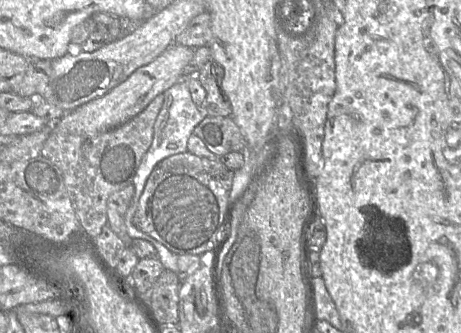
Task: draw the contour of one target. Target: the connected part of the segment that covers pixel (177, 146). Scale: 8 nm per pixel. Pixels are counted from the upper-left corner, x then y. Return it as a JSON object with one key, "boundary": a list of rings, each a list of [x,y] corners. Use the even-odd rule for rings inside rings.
{"boundary":[[[181,79],[179,82],[177,82],[168,90],[166,90],[163,93],[163,95],[164,95],[164,102],[154,124],[154,134],[153,134],[152,144],[149,150],[147,151],[147,153],[145,154],[144,158],[142,159],[140,166],[138,167],[138,170],[133,179],[132,184],[134,186],[135,192],[131,200],[131,203],[127,209],[127,212],[125,214],[125,225],[126,225],[127,233],[132,239],[146,240],[155,247],[158,253],[158,259],[162,263],[164,269],[173,271],[176,274],[178,274],[178,276],[180,277],[180,286],[181,286],[184,275],[180,272],[178,268],[178,264],[177,264],[178,255],[171,252],[163,244],[161,244],[160,242],[158,242],[148,234],[139,230],[133,224],[133,217],[138,207],[139,198],[142,195],[147,179],[151,174],[151,172],[153,171],[154,167],[160,161],[162,161],[163,159],[169,156],[187,152],[188,139],[193,133],[194,128],[208,115],[205,112],[205,109],[203,107],[199,107],[193,102],[189,89],[184,79]]]}

